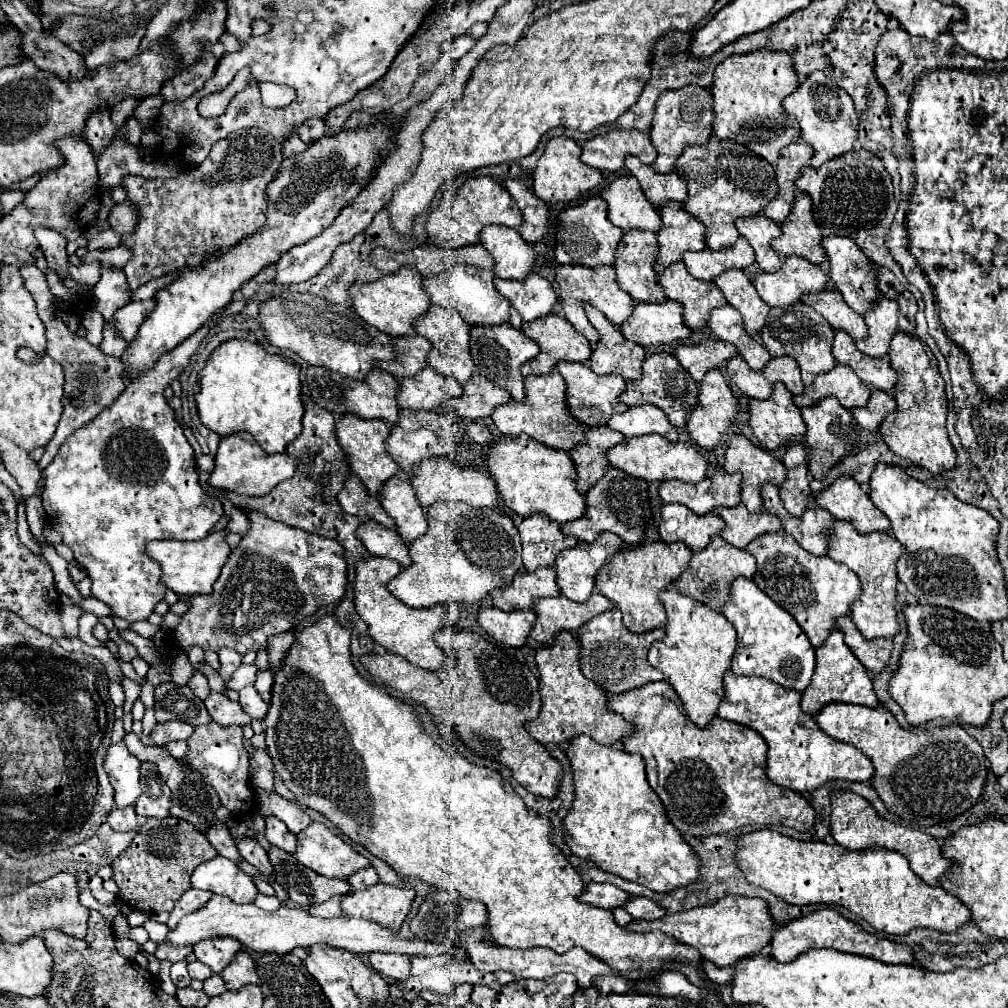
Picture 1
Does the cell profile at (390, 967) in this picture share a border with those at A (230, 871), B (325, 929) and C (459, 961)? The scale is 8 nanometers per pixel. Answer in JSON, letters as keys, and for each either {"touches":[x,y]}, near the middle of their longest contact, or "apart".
{"A":"apart","B":{"touches":[389,952]},"C":{"touches":[410,973]}}

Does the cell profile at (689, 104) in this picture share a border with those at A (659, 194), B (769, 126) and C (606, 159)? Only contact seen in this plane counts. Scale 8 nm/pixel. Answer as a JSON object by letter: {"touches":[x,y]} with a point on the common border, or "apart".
{"A":{"touches":[659,172]},"B":{"touches":[712,110]},"C":{"touches":[654,148]}}

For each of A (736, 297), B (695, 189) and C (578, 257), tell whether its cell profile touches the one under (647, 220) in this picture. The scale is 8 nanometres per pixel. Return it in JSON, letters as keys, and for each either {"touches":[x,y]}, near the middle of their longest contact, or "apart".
{"A":"apart","B":"apart","C":{"touches":[607,214]}}

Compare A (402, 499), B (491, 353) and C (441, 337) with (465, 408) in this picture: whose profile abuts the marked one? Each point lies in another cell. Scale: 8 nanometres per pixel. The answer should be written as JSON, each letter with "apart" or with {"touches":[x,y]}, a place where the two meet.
{"A":"apart","B":{"touches":[496,384]},"C":{"touches":[468,379]}}

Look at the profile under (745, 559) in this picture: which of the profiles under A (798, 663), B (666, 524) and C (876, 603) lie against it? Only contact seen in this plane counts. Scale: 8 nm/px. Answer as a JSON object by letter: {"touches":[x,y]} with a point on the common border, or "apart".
{"A":{"touches":[730,587]},"B":{"touches":[707,544]},"C":"apart"}

